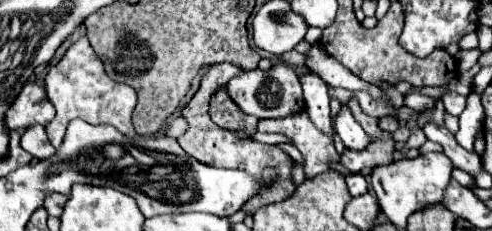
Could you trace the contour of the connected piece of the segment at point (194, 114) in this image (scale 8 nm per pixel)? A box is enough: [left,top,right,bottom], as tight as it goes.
[177,63,297,215]

